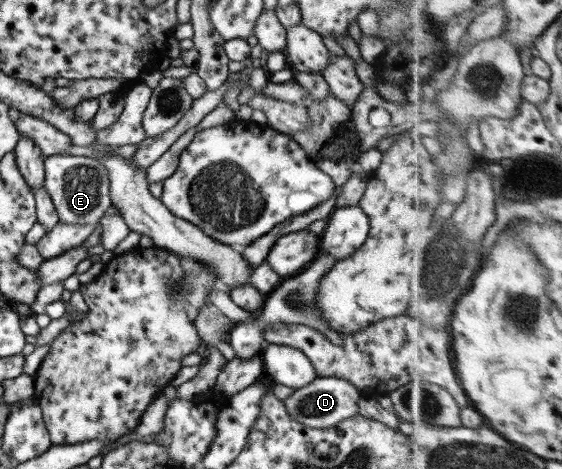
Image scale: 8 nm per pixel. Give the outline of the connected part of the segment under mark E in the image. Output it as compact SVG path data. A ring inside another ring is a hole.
M58 154L44 160L44 188L54 203L58 219L73 225L93 225L112 206L110 179L107 169L89 157Z

